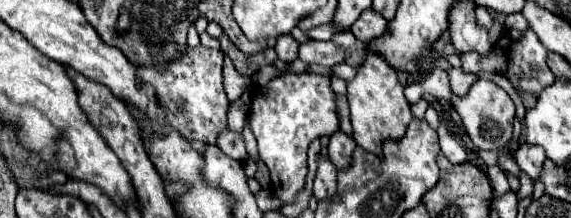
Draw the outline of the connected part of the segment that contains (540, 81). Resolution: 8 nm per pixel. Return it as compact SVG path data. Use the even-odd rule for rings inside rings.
M505 31L505 35L497 41L497 49L489 55L483 57L479 53L461 53L462 69L468 73L477 74L479 71L487 71L487 73L501 73L505 77L511 79L513 87L519 91L523 103L527 109L531 109L537 101L537 95L541 93L541 89L545 89L547 85L551 85L555 81L555 75L551 73L551 69L545 63L545 45L541 45L539 37L533 31L525 31L525 33L517 33L517 31Z

